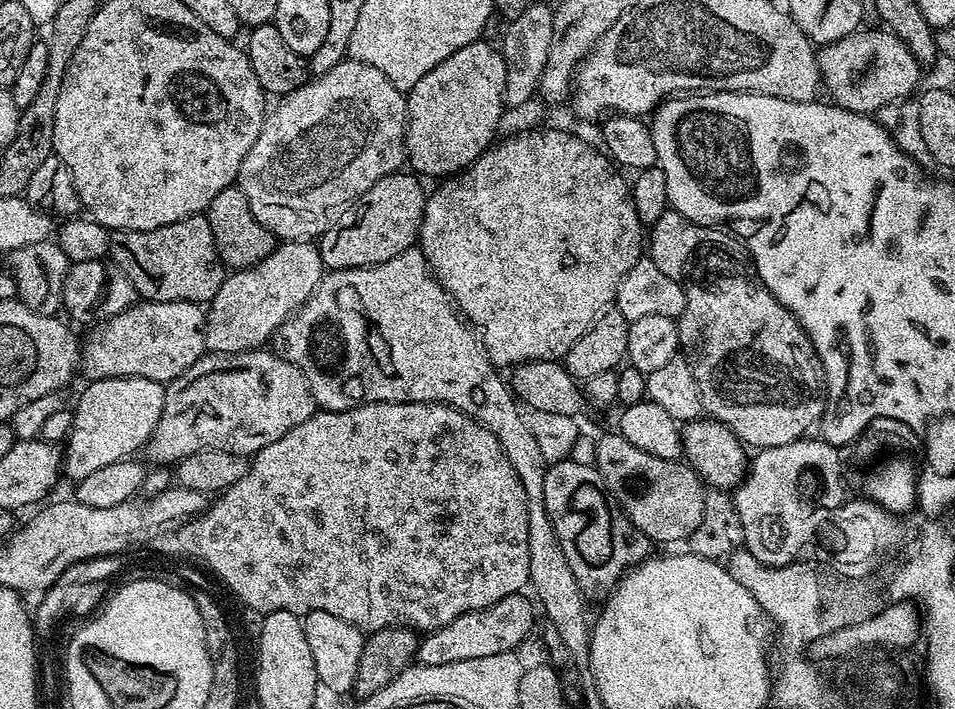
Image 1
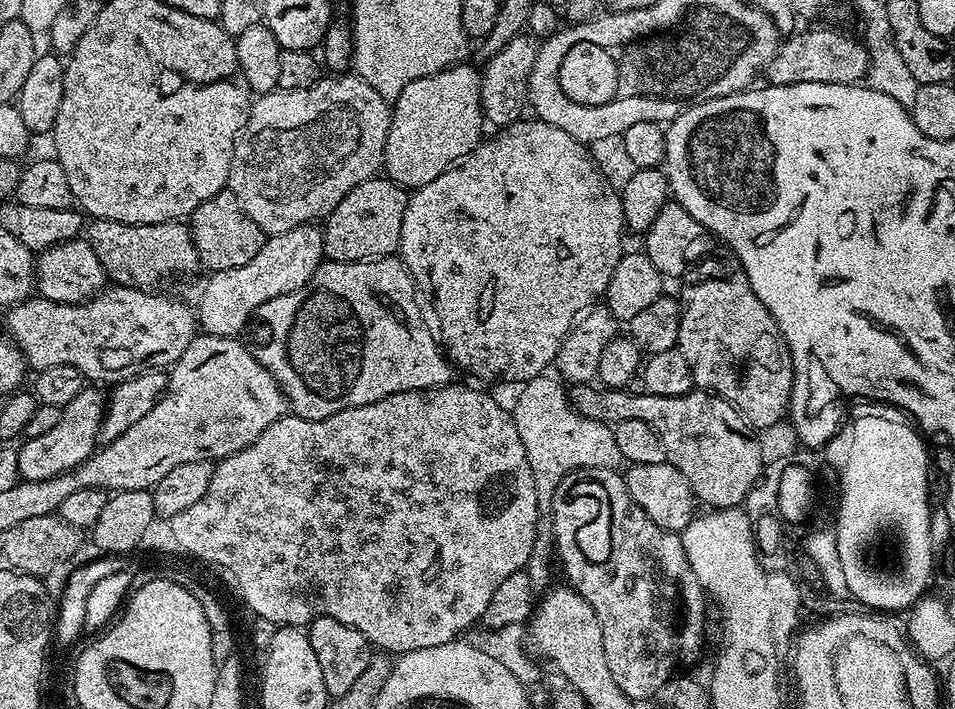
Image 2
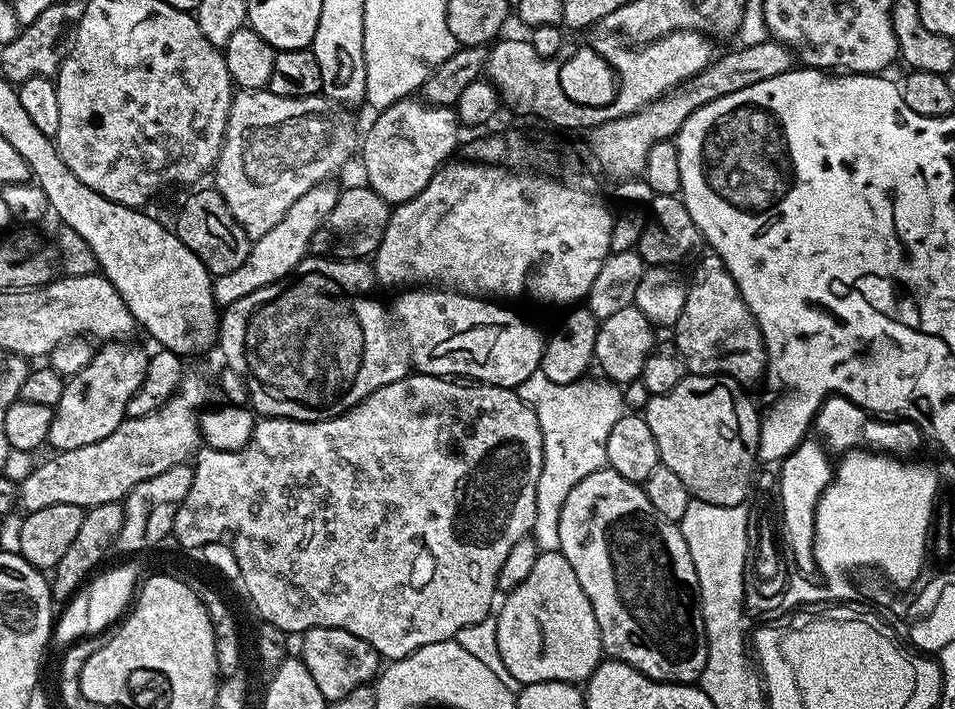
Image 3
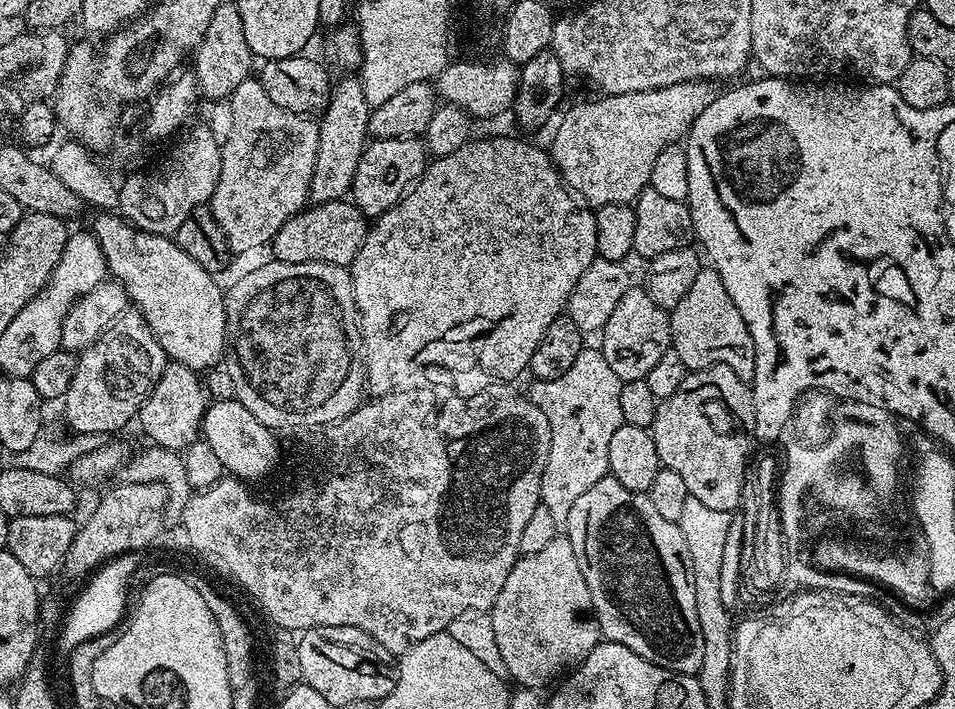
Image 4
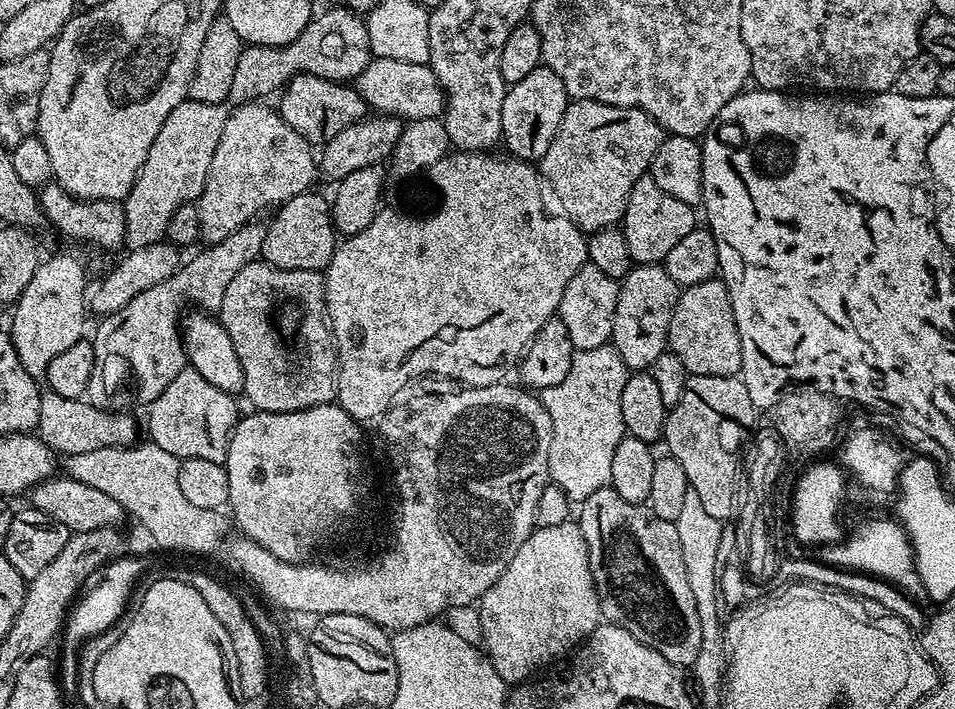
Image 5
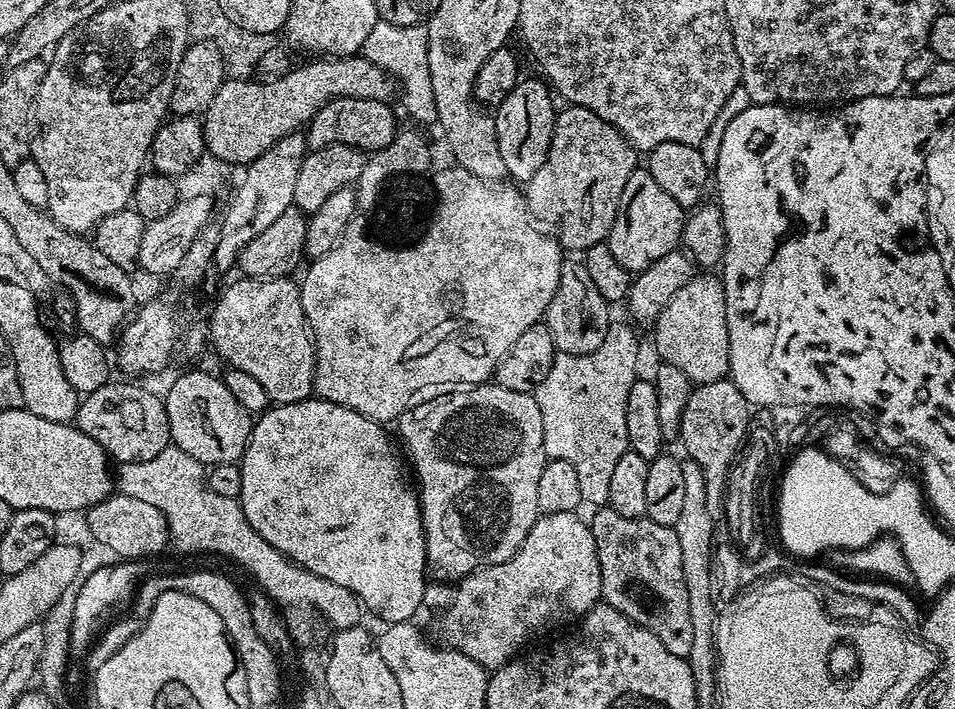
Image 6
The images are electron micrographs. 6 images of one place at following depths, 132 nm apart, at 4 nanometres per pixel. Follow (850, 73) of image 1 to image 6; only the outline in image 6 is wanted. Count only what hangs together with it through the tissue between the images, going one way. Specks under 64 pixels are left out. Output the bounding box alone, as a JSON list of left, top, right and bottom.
[526,107,638,254]

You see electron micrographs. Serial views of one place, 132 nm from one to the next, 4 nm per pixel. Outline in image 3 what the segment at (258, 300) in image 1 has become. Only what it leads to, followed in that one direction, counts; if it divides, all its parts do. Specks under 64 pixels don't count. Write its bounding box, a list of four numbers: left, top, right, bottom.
[212,182,341,306]

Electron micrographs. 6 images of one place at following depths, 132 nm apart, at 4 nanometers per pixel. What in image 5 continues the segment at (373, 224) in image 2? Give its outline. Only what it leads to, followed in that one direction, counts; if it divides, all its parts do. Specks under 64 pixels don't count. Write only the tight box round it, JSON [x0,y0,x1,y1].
[261,190,338,272]

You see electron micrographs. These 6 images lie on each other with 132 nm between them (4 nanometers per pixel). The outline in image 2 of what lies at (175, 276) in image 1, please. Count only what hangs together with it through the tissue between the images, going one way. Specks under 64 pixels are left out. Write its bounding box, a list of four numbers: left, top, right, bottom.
[86,218,202,290]

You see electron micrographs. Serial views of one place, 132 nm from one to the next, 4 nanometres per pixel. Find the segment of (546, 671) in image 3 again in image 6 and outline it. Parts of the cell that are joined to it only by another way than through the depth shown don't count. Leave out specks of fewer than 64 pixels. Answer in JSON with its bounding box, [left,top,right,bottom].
[440,512,602,670]

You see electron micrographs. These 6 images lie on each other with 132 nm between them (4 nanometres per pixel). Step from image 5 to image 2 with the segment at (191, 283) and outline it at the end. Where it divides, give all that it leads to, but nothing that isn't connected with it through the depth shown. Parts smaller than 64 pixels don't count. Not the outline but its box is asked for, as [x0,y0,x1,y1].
[16,386,106,481]

